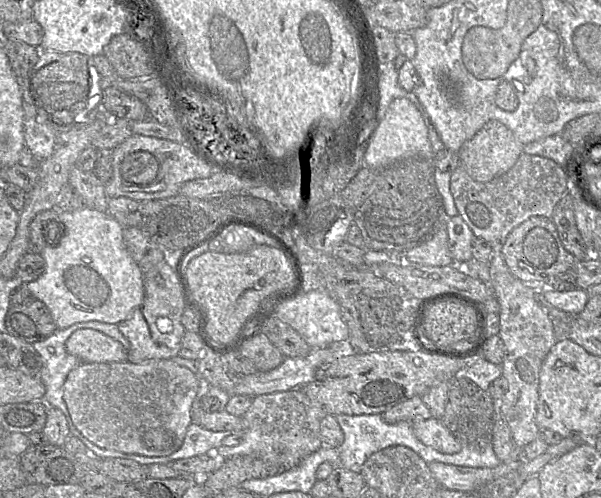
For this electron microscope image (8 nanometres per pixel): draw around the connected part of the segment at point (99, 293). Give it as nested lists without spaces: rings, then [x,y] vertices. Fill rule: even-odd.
[[[86,206],[72,212],[59,211],[59,220],[49,220],[49,221],[55,221],[55,222],[46,225],[43,229],[45,247],[40,253],[45,260],[45,270],[39,276],[38,279],[36,279],[35,281],[31,281],[25,285],[36,299],[42,301],[48,307],[57,329],[65,329],[73,324],[80,323],[80,322],[88,322],[88,321],[101,321],[105,323],[118,324],[121,321],[127,319],[132,314],[132,312],[143,303],[145,297],[145,291],[143,286],[143,271],[135,262],[135,260],[132,258],[132,256],[130,255],[124,244],[124,240],[123,240],[124,227],[108,212],[101,212]],[[62,233],[64,233],[64,237],[58,246],[48,245],[48,244],[55,243],[56,240],[60,238]]]

